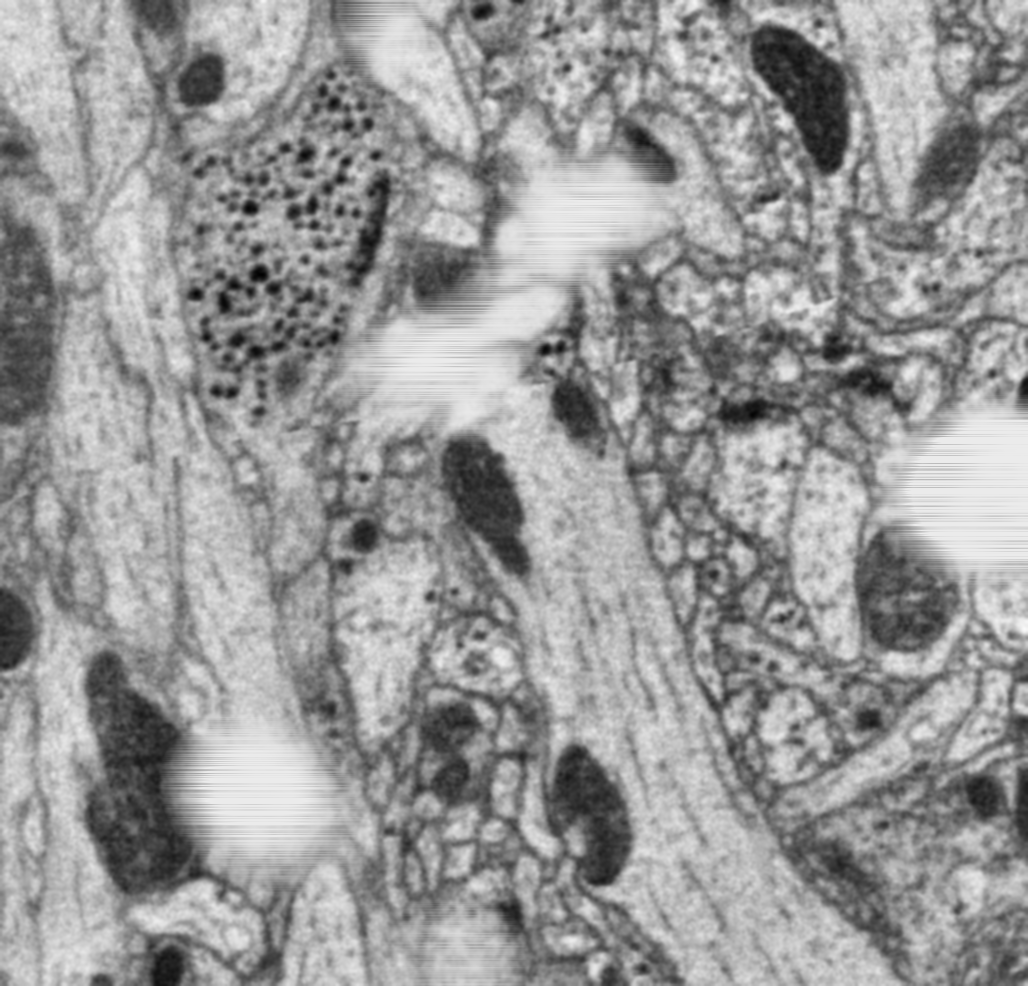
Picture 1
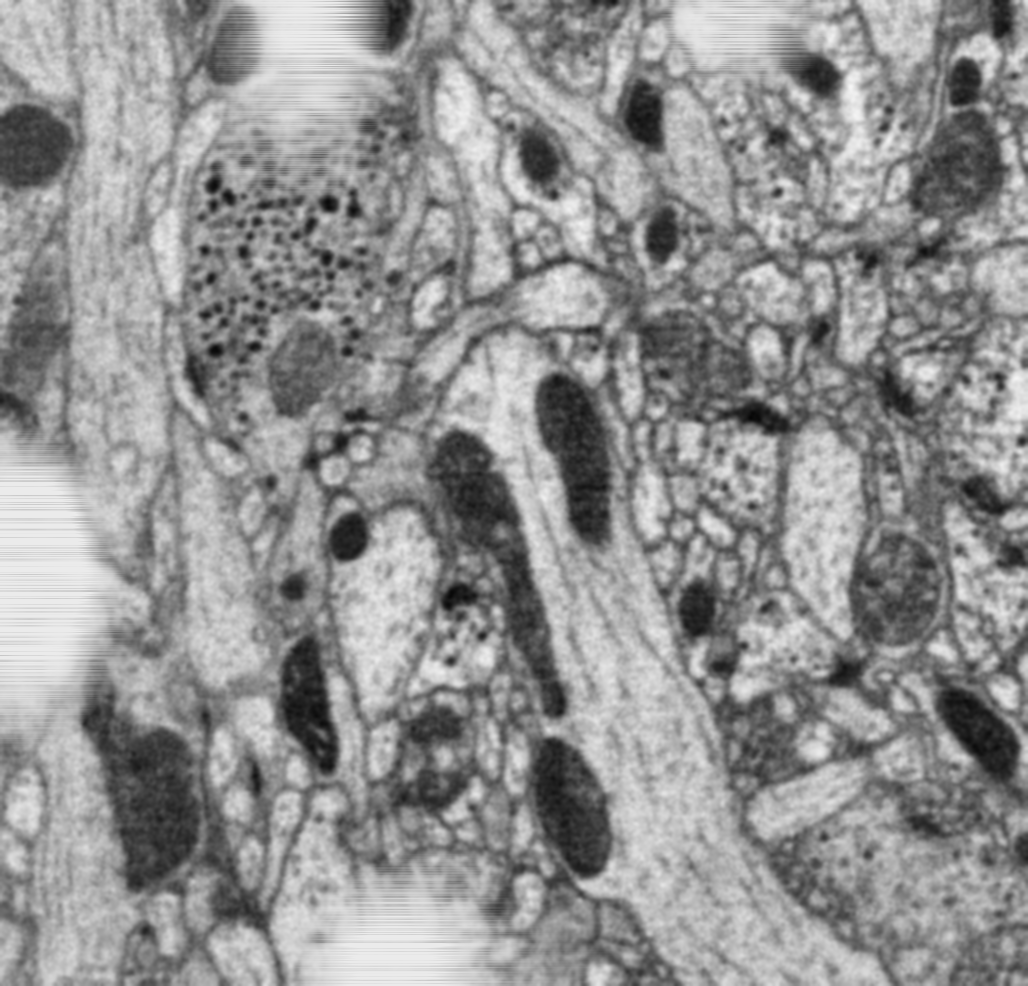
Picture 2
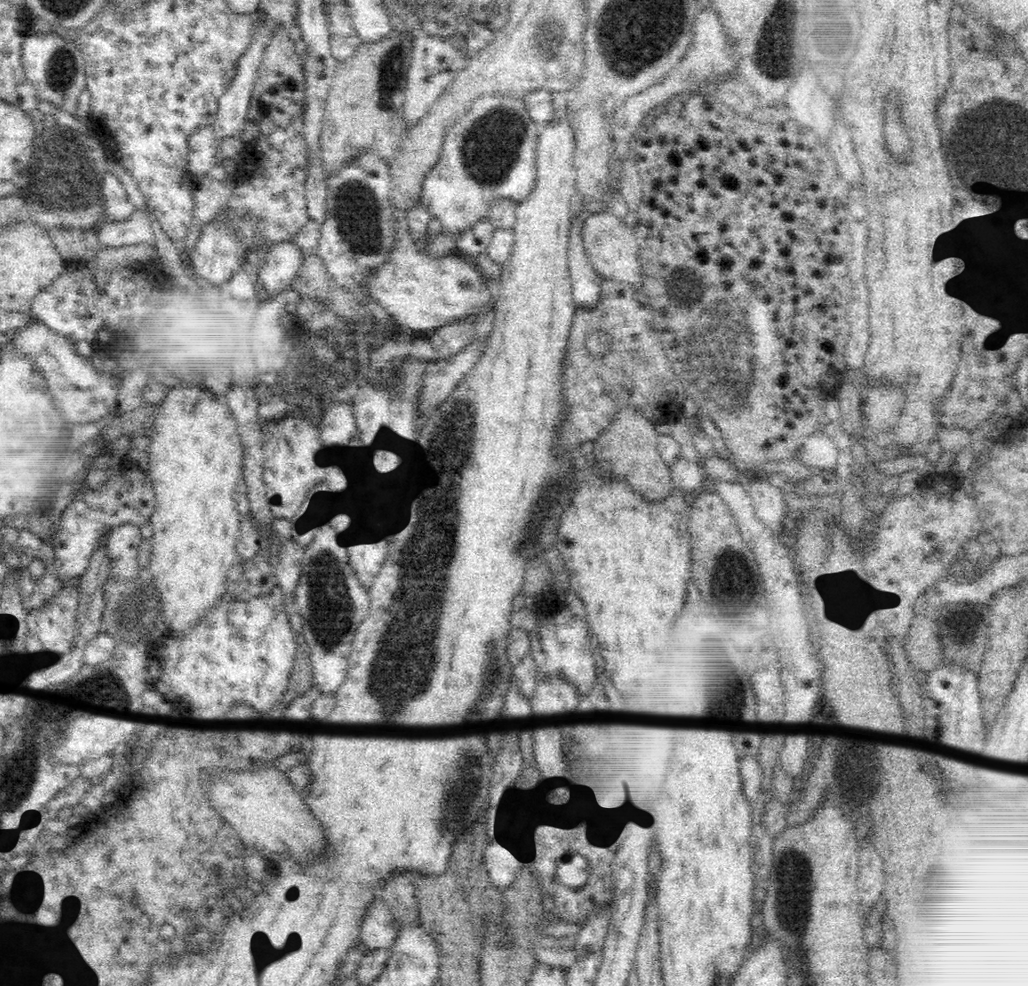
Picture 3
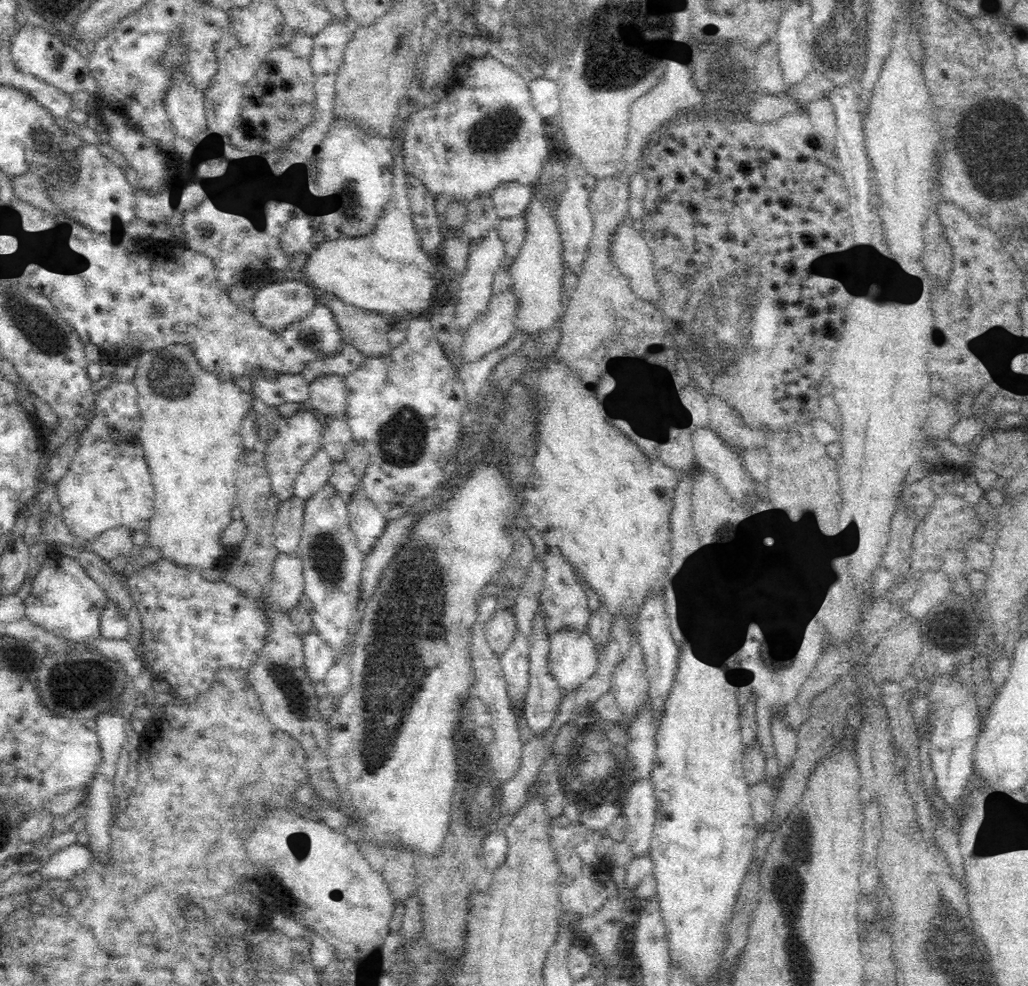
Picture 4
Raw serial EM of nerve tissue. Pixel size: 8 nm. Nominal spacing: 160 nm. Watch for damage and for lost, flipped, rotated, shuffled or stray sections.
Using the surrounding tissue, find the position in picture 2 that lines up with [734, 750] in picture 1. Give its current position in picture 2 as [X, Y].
[723, 753]

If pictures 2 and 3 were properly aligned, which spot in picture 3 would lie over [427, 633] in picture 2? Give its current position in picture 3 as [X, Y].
[599, 654]

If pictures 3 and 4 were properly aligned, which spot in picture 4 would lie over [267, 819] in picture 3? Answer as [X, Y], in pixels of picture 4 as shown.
[266, 831]

